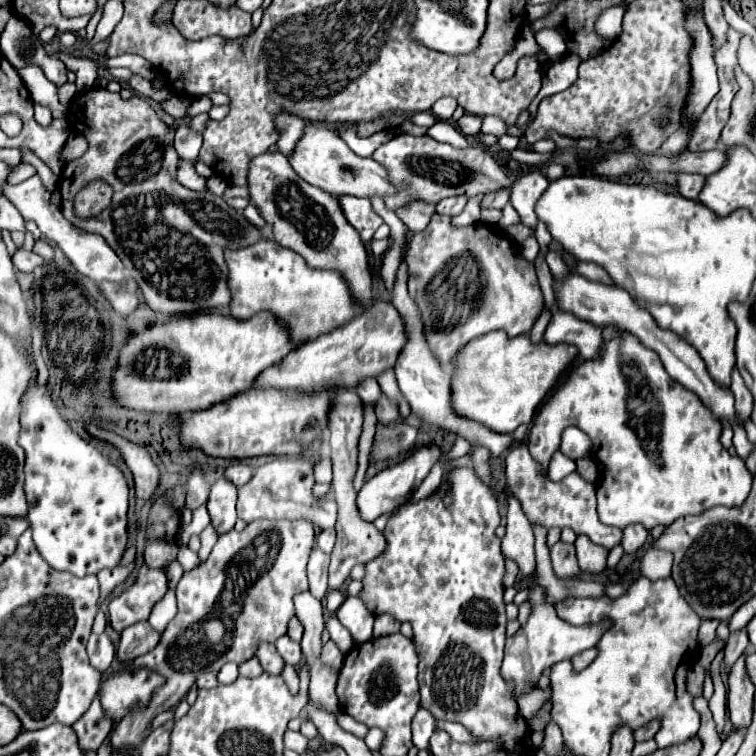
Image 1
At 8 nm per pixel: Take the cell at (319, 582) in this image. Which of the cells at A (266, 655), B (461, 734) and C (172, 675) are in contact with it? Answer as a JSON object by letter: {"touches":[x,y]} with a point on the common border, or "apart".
{"A":"apart","B":"apart","C":{"touches":[306,570]}}

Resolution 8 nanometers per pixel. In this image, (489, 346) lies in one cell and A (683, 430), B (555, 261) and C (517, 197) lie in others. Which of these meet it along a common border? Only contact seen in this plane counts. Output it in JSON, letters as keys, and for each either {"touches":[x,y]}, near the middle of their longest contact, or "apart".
{"A":{"touches":[546,398]},"B":"apart","C":"apart"}

